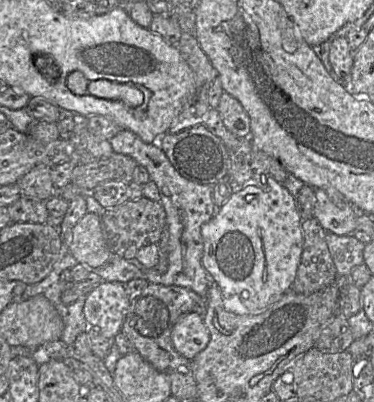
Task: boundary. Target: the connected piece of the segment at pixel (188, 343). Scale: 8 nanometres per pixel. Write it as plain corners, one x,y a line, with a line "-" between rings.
196,312
181,316
172,329
172,344
175,350
190,361
206,348
209,340
210,332
204,318

